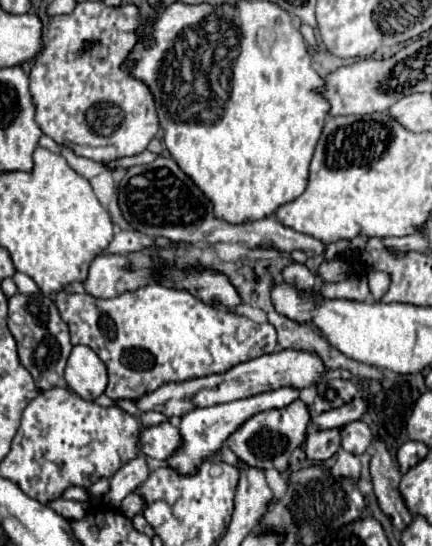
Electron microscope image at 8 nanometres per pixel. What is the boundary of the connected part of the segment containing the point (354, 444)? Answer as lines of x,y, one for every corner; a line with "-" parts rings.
363,420
351,422
341,428
341,446
351,454
363,454
369,448
371,440
373,440
371,428

